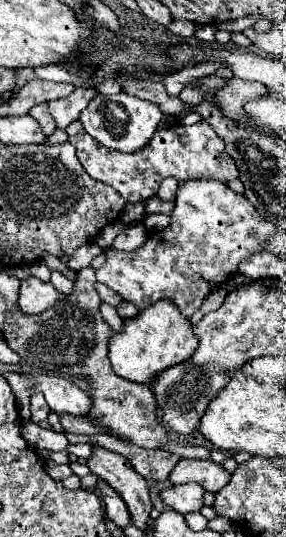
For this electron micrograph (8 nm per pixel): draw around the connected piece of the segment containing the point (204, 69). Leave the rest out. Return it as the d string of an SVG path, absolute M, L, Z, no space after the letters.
M206 61L206 63L198 63L198 65L192 65L192 67L186 67L186 69L180 69L176 73L170 73L166 77L166 91L170 97L176 97L180 95L180 91L184 89L186 83L194 81L194 79L200 79L200 77L206 77L218 69L222 69L224 65L216 63L216 61Z

